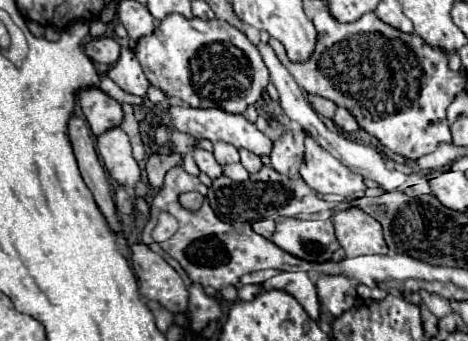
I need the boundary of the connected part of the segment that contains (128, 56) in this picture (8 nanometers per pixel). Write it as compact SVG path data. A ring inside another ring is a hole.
M126 49L126 53L120 55L118 63L108 71L108 77L116 85L120 85L124 91L134 93L134 95L140 95L140 97L144 97L146 95L146 89L150 87L150 83L144 77L144 71L142 71L136 55L130 53L128 49Z

